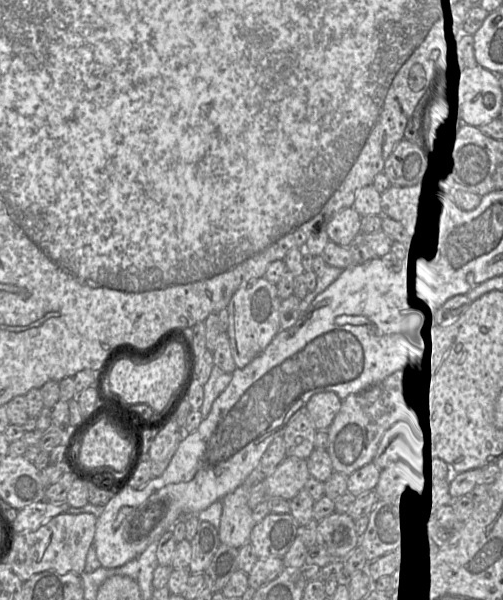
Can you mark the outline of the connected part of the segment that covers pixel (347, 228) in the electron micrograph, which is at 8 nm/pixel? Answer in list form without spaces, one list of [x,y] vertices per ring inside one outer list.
[[[350,207],[328,218],[318,231],[326,234],[327,244],[345,247],[358,235],[360,222],[360,216]]]

